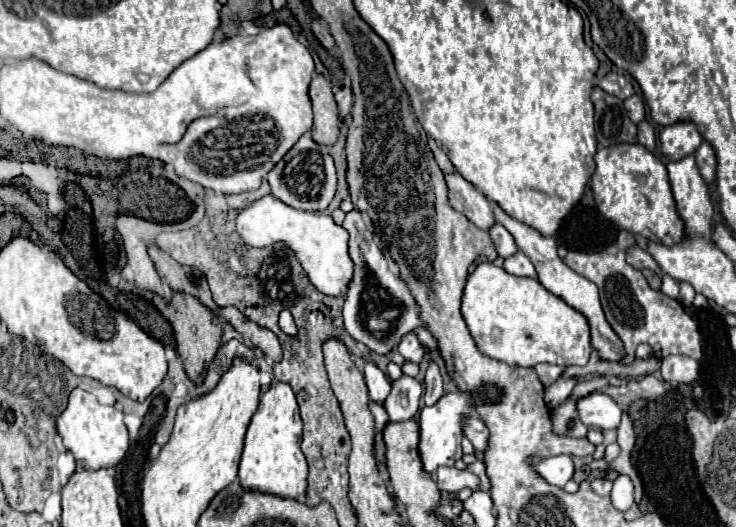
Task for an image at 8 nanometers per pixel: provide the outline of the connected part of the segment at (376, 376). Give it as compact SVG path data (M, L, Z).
M365 362L365 382L367 382L367 388L369 388L371 400L383 406L385 398L391 392L389 378L373 362Z

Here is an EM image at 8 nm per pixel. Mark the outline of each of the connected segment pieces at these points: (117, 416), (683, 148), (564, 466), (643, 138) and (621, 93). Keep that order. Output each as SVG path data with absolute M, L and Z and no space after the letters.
M85 390L71 392L65 412L57 418L57 432L63 438L63 446L85 470L113 468L129 450L129 434L123 424L123 412L113 406L99 404L97 398Z
M677 122L673 126L665 126L659 140L661 140L661 152L673 162L695 154L695 150L703 142L699 130L691 122Z
M551 456L551 458L533 458L535 470L555 486L565 486L573 476L573 460L571 456Z
M647 120L637 124L637 142L643 144L645 148L649 148L649 150L655 148L655 132L653 132L653 128Z
M615 72L605 74L605 76L599 80L599 86L601 86L605 92L609 92L609 94L621 98L621 100L625 100L625 98L629 98L629 96L633 94L633 84L631 84L623 74L615 74Z

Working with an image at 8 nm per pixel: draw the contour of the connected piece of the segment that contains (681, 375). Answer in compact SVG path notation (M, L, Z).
M665 356L661 360L661 376L665 382L673 384L691 384L697 380L699 362L689 356Z

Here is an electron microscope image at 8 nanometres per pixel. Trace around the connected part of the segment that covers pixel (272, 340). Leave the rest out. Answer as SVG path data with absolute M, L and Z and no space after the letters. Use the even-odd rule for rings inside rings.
M217 308L217 314L225 322L229 322L243 338L247 338L255 348L259 348L265 354L265 358L269 358L271 362L279 362L283 358L277 336L267 328L261 328L251 320L245 320L245 316L241 316L237 308Z

